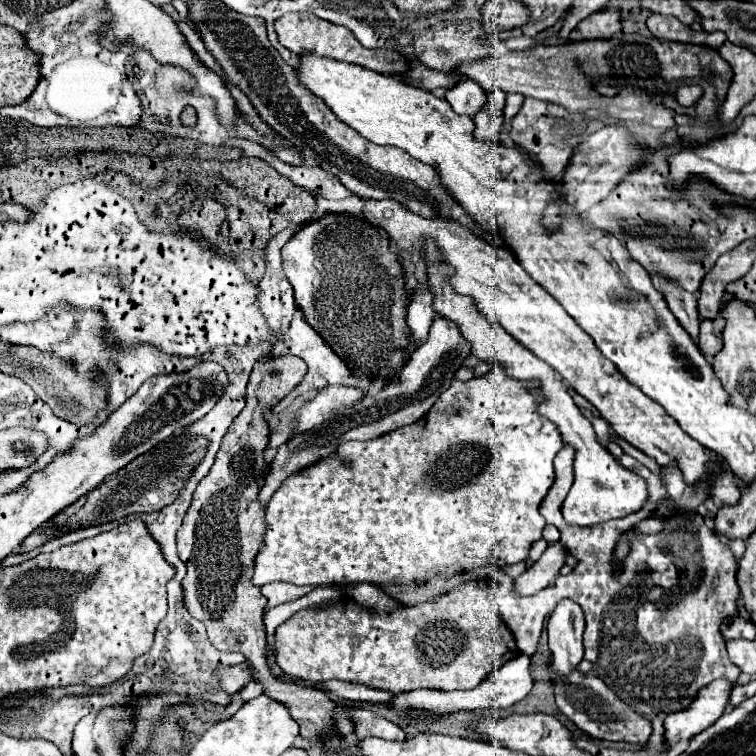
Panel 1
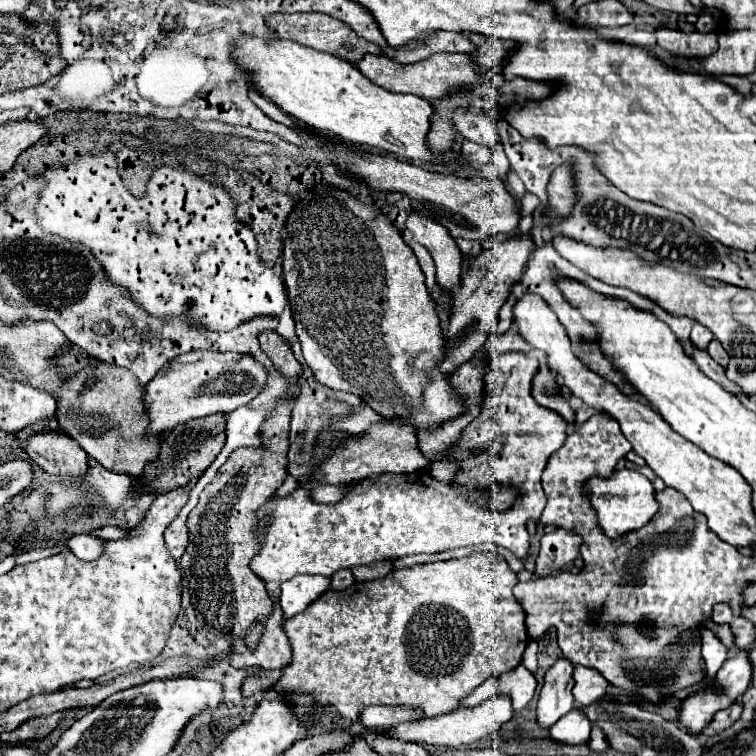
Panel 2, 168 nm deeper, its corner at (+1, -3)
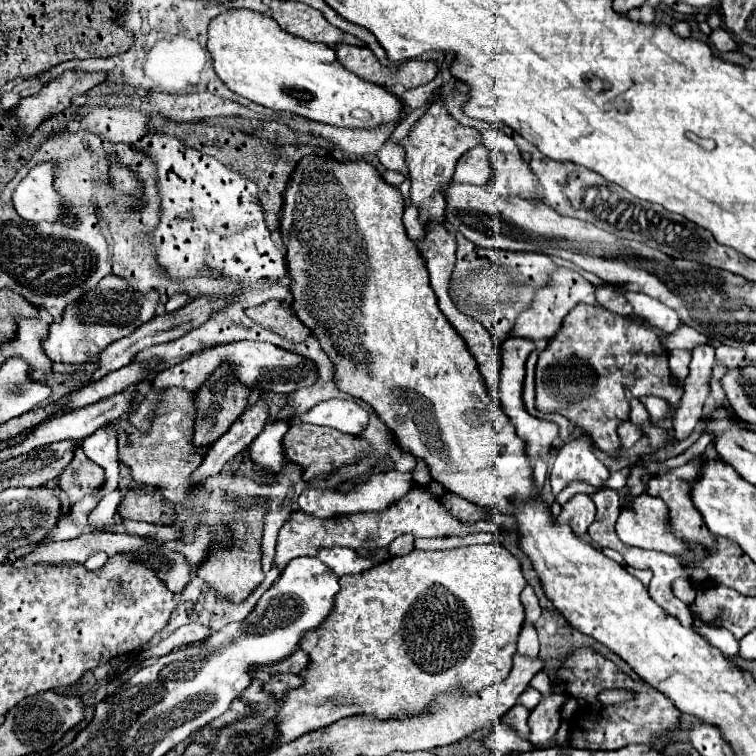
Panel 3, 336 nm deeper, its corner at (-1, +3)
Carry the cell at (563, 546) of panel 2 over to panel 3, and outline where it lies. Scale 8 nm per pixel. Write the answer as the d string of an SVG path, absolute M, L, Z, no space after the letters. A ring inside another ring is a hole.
M574 495L562 505L562 511L560 511L556 521L568 523L572 527L572 531L578 537L582 537L582 535L586 535L588 525L594 521L594 515L596 515L596 507L594 507L592 497Z

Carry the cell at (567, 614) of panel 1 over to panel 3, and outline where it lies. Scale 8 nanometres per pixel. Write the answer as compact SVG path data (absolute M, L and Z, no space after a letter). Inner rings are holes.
M552 695L552 697L546 697L536 709L530 711L530 717L528 717L528 727L530 727L528 741L536 749L556 747L554 735L560 729L560 723L562 723L560 709L562 709L564 701L566 701L566 695Z

